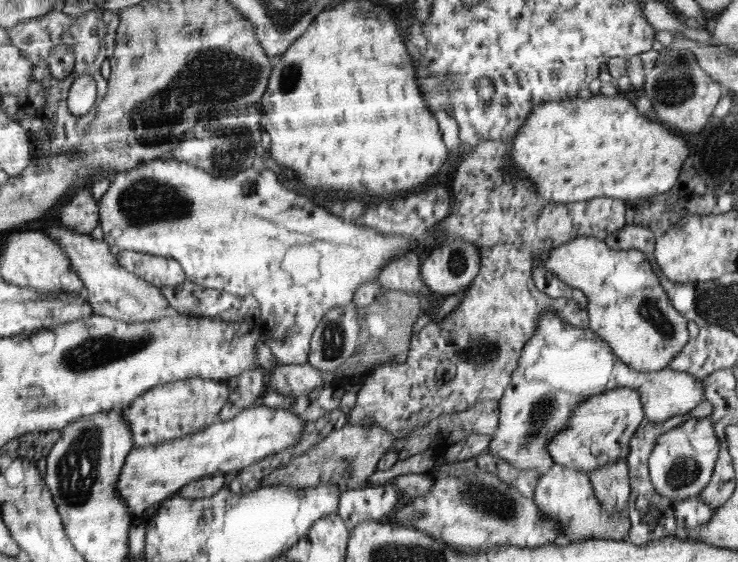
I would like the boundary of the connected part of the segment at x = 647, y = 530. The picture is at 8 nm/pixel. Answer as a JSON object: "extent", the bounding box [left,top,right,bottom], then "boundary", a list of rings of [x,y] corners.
{"extent":[623,414,714,545],"boundary":[[[690,414],[676,415],[670,417],[667,421],[654,422],[650,421],[647,416],[642,419],[640,428],[630,441],[631,452],[627,458],[629,463],[629,478],[632,486],[632,496],[629,501],[630,530],[623,538],[626,542],[635,545],[645,545],[647,542],[668,536],[679,536],[687,538],[688,529],[706,525],[708,519],[712,517],[714,509],[702,502],[699,497],[688,497],[679,501],[674,501],[668,497],[662,496],[656,492],[652,485],[649,474],[648,458],[657,439],[668,430],[685,423],[692,418]]]}

